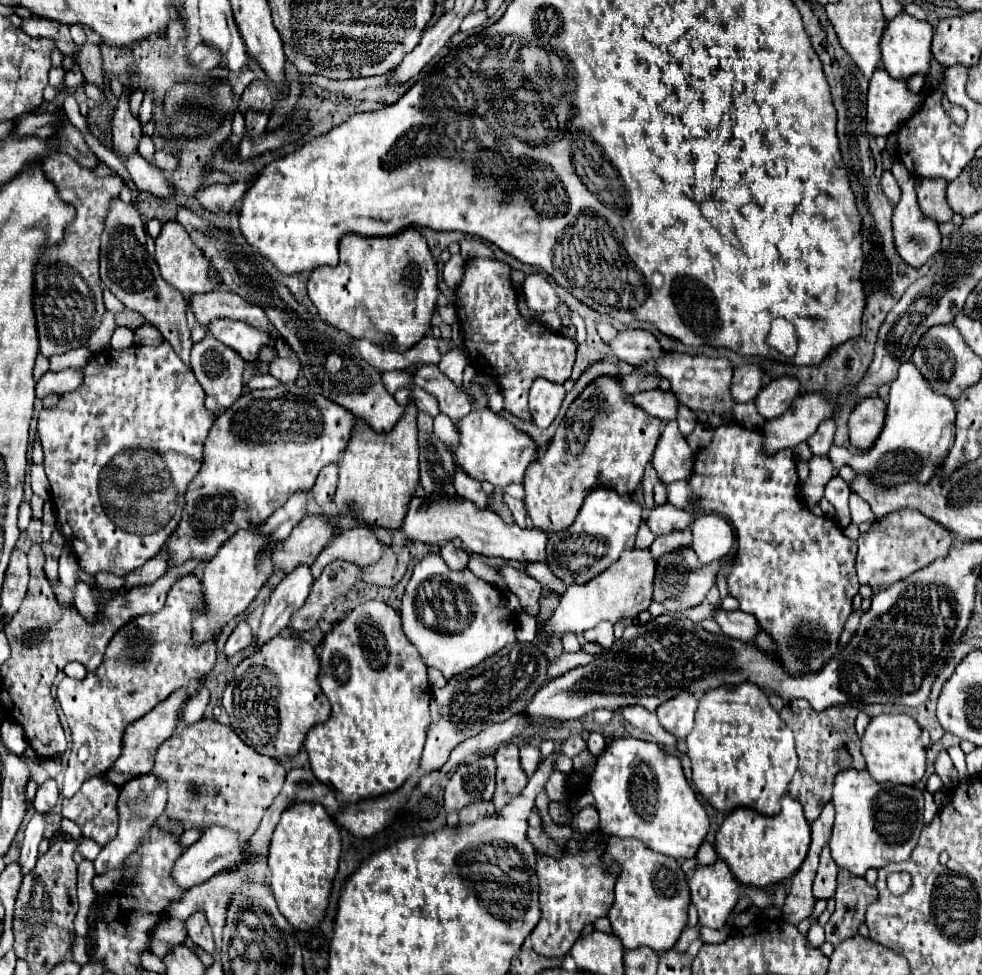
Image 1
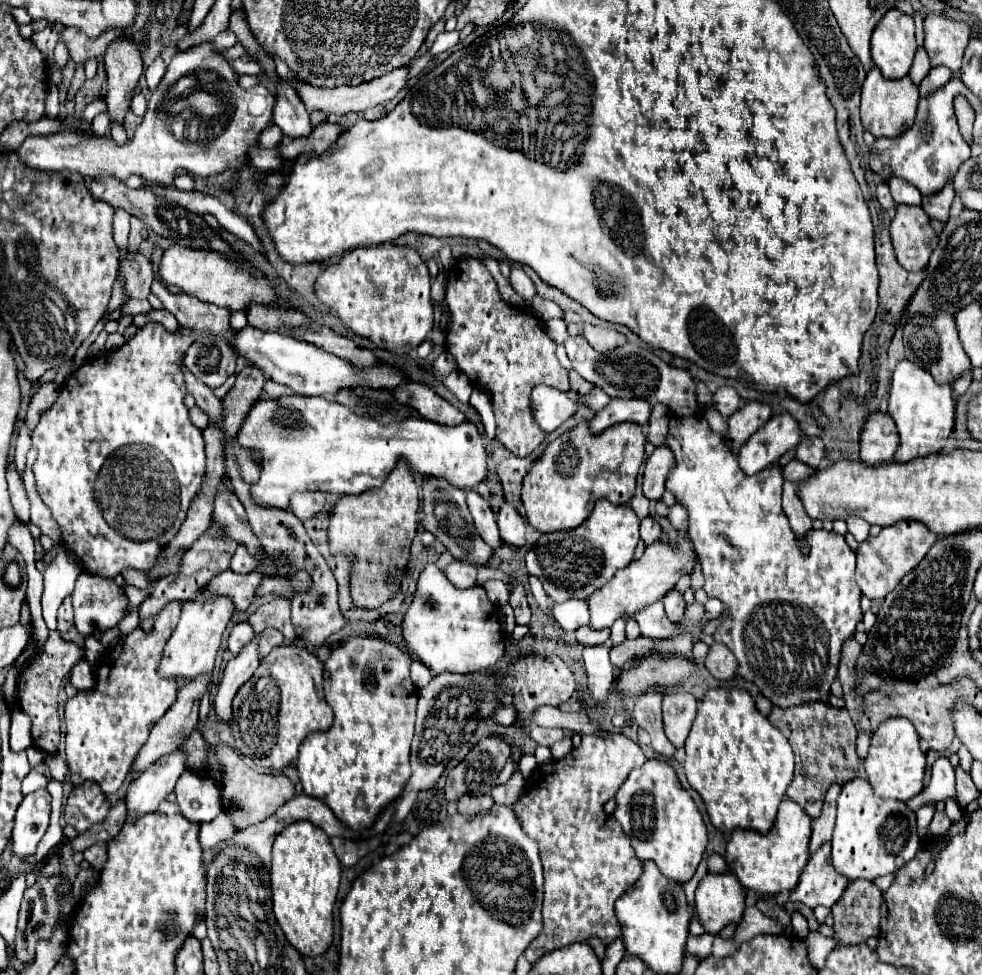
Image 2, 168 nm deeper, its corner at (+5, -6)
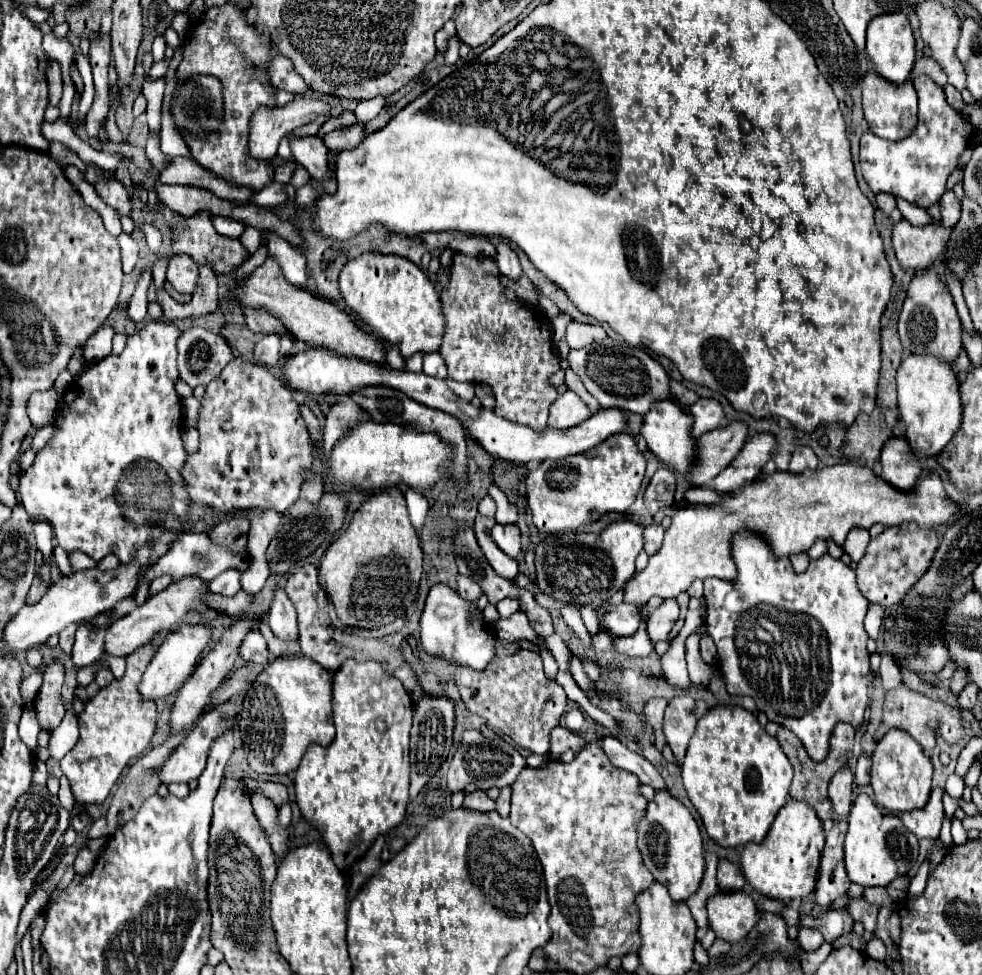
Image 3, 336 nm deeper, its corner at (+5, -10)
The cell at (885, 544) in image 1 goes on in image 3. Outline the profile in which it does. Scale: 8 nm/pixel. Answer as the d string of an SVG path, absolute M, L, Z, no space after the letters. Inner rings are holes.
M914 522L886 528L880 536L870 540L862 560L858 562L856 574L858 574L860 592L866 596L868 602L880 604L884 608L900 604L902 598L906 596L906 592L930 568L930 562L932 562L938 546L940 546L940 542L936 544L934 528L924 528Z

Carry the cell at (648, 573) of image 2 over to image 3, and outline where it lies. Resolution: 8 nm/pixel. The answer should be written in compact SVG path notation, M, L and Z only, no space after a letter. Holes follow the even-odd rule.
M838 464L830 468L820 470L806 470L802 474L792 472L774 472L770 476L762 476L752 486L744 486L734 490L726 500L714 502L714 504L688 504L684 510L680 510L674 518L670 528L666 530L662 548L650 556L648 566L632 576L624 586L624 602L634 604L636 608L642 608L652 596L660 598L676 598L678 594L686 592L688 586L694 580L706 580L710 576L722 578L722 580L734 580L736 578L736 564L732 556L732 538L736 532L748 528L750 532L756 532L764 538L766 544L770 544L776 558L794 556L800 552L808 552L814 540L834 540L838 546L842 546L846 534L852 528L864 528L868 530L872 524L880 522L884 526L900 526L904 522L916 522L922 526L942 526L950 522L956 514L956 504L950 502L944 494L942 480L938 474L924 476L916 490L912 492L900 492L892 488L884 478L876 476L870 468L854 466L854 464Z

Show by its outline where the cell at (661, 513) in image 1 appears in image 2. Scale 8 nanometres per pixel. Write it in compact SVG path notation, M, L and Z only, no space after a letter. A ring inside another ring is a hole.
M646 516L646 518L642 518L642 522L640 522L640 536L642 536L642 540L644 540L646 544L652 544L652 542L660 540L662 528L660 528L660 524L658 524L652 516Z

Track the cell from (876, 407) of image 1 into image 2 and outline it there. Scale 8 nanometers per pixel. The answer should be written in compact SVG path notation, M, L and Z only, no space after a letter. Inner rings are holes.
M870 412L860 430L860 460L864 464L882 464L894 456L898 432L886 412Z

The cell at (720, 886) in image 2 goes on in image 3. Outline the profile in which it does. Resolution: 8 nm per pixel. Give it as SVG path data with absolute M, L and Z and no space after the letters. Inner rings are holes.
M718 892L708 900L708 920L718 938L736 944L758 924L758 908L746 892Z

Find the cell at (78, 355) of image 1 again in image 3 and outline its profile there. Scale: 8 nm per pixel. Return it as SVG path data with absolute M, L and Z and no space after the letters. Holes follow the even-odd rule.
M46 390L46 392L30 394L26 410L30 422L40 428L40 426L54 424L56 412L60 412L60 408L62 408L62 396L54 390Z

